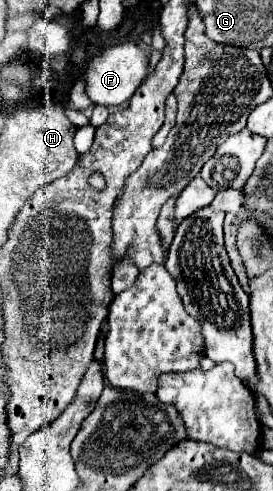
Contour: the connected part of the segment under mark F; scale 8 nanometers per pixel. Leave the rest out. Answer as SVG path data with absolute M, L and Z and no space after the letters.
M133 42L111 46L103 50L99 56L95 56L87 66L87 72L85 72L87 96L91 98L93 104L121 106L135 94L135 90L141 86L147 74L149 74L149 56L141 46Z

